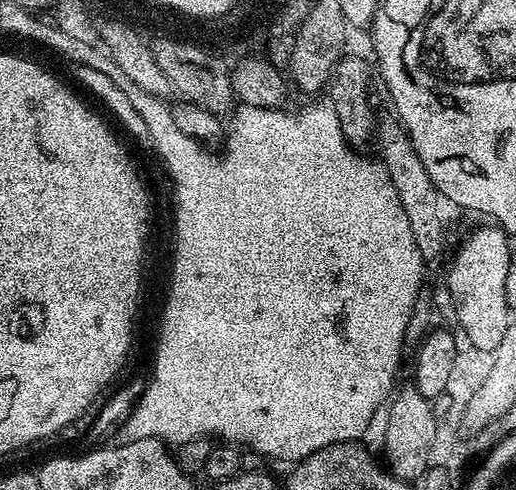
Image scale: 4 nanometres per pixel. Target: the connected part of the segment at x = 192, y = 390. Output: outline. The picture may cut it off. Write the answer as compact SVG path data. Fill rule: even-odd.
M21 16L21 32L45 36L45 40L53 40L53 44L61 44L61 48L69 48L69 56L81 56L81 60L89 60L89 66L93 64L89 69L90 73L95 74L101 68L96 75L115 82L119 89L127 94L128 101L147 124L154 150L160 156L161 162L166 163L171 169L171 174L176 177L180 187L180 205L183 209L179 255L176 259L176 277L172 282L168 312L165 312L164 336L161 336L156 379L153 379L152 388L149 388L148 396L145 396L141 408L137 409L137 415L125 426L121 438L136 440L137 437L145 435L156 435L182 444L208 436L234 446L244 446L246 449L249 447L251 451L258 452L261 456L270 456L273 460L296 462L307 458L315 450L323 450L332 444L342 444L351 440L363 428L371 428L374 423L373 415L380 410L385 399L384 404L390 399L394 391L393 379L397 376L401 352L403 353L405 348L404 331L407 329L408 319L411 318L412 307L415 306L416 294L423 285L419 247L413 244L409 219L401 202L397 202L395 198L397 192L392 182L385 180L380 169L359 160L345 148L337 121L324 108L310 108L296 117L289 116L281 106L238 107L228 117L229 124L227 120L227 131L223 136L225 149L222 150L221 156L216 156L205 149L208 147L203 146L202 141L183 134L183 130L175 126L170 105L168 103L165 105L166 101L160 95L148 92L138 84L131 84L105 56L89 52L89 47L73 44L73 40L65 40L65 36L53 36L49 28L41 28L41 24L33 24L33 20L25 20L25 16Z

